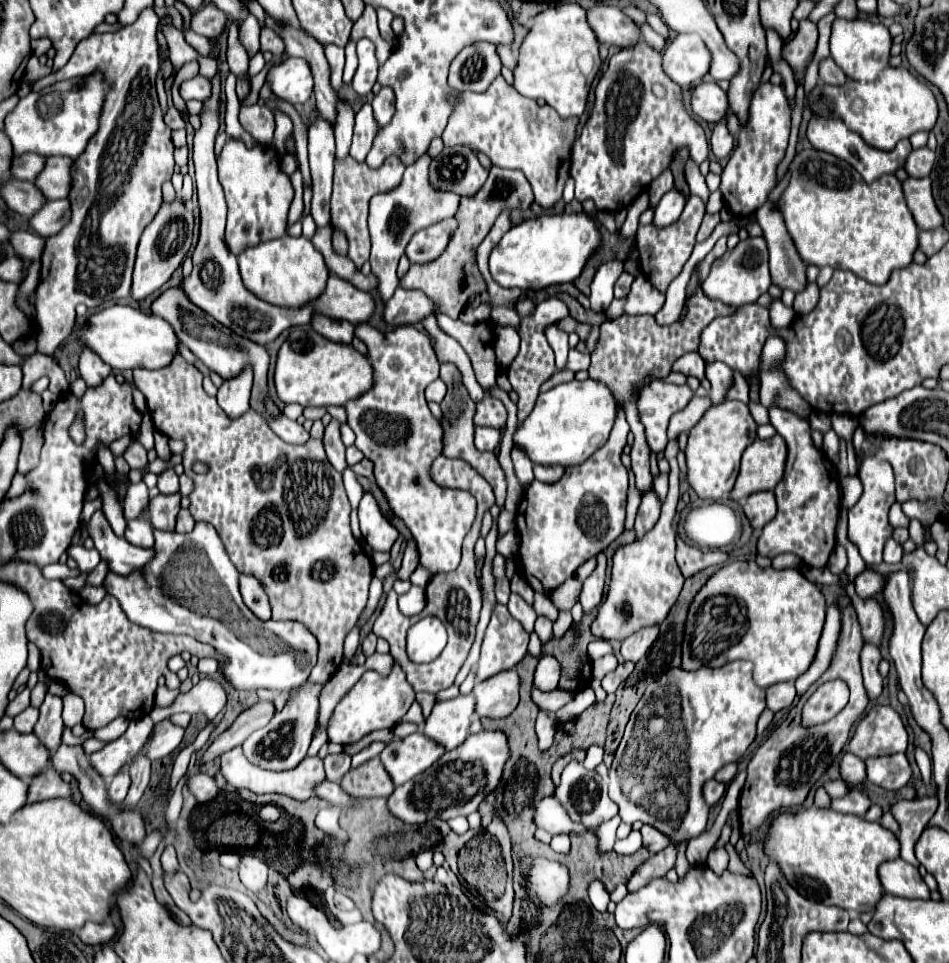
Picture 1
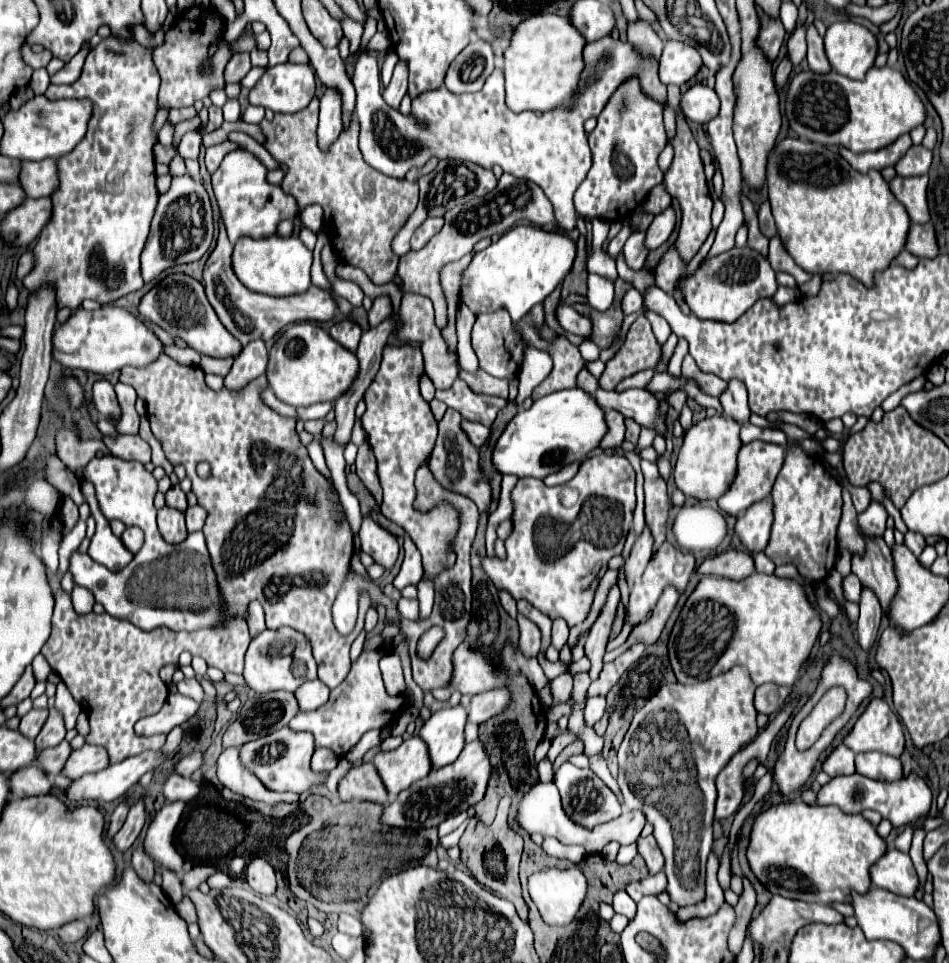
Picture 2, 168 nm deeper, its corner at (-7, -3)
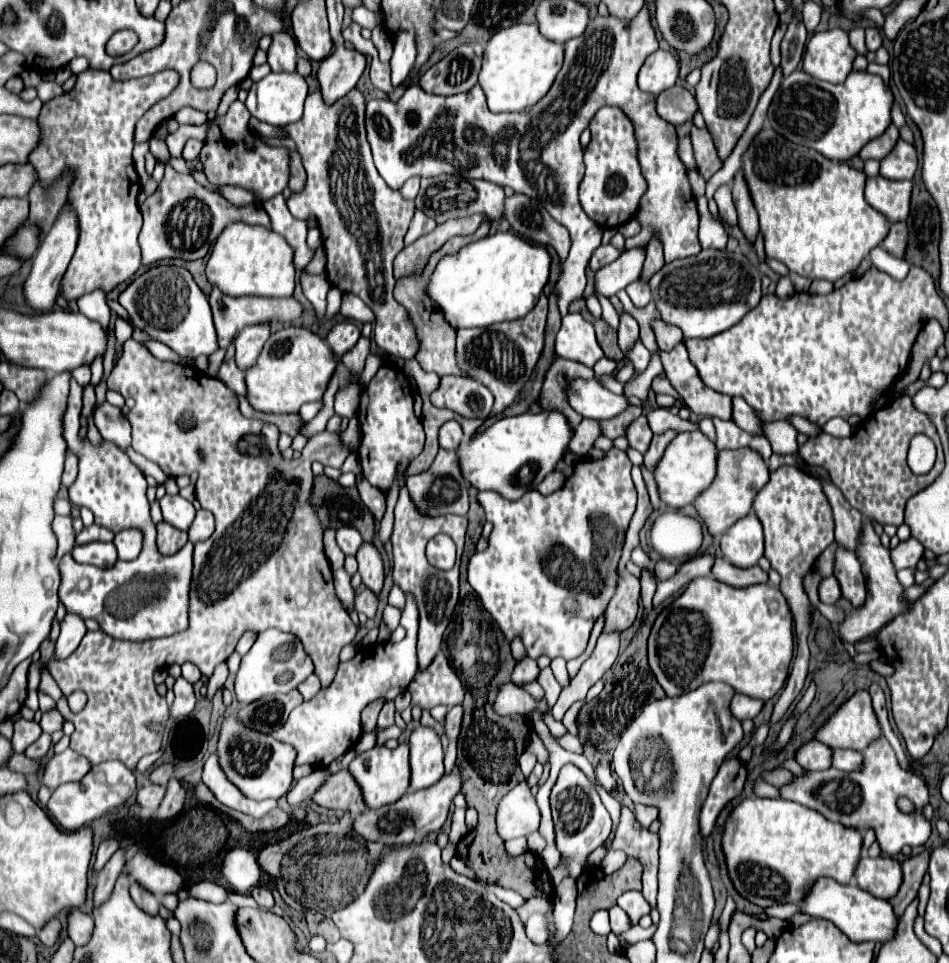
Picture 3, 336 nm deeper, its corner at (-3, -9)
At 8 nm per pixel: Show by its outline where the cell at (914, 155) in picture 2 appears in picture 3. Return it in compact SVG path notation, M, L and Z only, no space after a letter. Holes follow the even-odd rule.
M908 142L896 144L896 150L880 162L880 174L888 180L912 180L918 170L916 148Z

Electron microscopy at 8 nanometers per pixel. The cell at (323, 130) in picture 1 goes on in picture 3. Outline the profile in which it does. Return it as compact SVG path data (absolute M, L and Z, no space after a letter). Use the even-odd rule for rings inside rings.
M334 48L334 52L320 64L318 82L322 98L328 106L346 96L358 82L366 68L366 56L354 48Z

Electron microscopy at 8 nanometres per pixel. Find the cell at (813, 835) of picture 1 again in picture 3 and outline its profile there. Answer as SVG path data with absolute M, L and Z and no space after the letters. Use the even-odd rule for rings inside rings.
M746 798L726 822L722 838L728 872L736 890L750 902L768 908L776 904L802 902L818 878L834 878L840 884L850 884L862 856L862 834L858 828L842 826L824 818L820 812L800 806L784 798Z

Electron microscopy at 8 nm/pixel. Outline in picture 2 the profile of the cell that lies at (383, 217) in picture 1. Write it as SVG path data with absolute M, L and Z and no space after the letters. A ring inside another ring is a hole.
M380 296L378 300L374 300L374 306L372 306L370 314L368 314L370 328L376 328L382 320L386 320L390 316L390 312L392 312L392 304L390 304L390 300L386 296Z

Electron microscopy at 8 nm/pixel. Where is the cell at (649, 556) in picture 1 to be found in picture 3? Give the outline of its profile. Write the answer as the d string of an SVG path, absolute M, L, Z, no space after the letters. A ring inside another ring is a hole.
M664 558L656 562L656 578L658 578L658 580L668 580L668 578L672 578L676 572L678 572L678 566L676 566L674 562L668 562L668 560L664 560Z

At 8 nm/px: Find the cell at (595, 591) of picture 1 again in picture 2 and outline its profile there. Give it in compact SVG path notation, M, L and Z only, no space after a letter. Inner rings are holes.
M614 586L608 594L608 600L606 600L606 606L604 606L600 618L596 620L596 624L592 626L592 630L586 638L584 654L590 660L588 676L592 680L596 680L600 670L602 670L602 664L604 664L602 658L604 658L604 652L606 652L606 644L610 640L610 630L612 630L612 624L614 624L614 618L616 618L618 602L620 602L620 590L618 590L618 586Z

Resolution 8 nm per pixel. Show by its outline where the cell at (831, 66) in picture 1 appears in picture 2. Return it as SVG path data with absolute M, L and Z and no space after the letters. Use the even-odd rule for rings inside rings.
M806 24L806 42L808 42L808 64L810 64L810 70L812 72L818 72L818 74L826 74L830 72L830 66L828 66L828 58L824 54L824 44L822 44L822 36L818 34L818 30L814 28L814 24Z

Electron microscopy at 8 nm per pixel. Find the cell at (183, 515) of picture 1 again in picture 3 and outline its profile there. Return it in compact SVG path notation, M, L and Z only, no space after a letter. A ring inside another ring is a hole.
M200 508L196 512L194 522L188 528L188 538L190 538L190 542L200 542L200 540L206 540L212 534L212 530L214 530L214 516L212 516L212 512Z

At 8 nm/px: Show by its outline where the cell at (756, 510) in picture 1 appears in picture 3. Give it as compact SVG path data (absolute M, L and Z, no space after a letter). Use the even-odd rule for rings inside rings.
M754 512L740 518L720 540L720 550L734 566L754 566L764 554L762 524Z

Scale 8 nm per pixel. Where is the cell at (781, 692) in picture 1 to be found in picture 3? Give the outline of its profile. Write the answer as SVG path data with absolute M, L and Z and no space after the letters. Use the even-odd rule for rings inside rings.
M736 694L730 704L730 710L738 720L756 718L762 708L764 708L764 700L758 700L758 698L752 698L746 694Z

